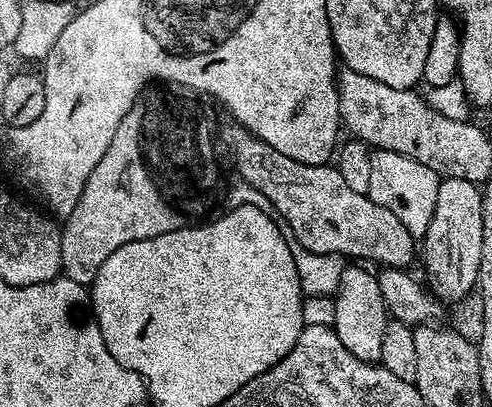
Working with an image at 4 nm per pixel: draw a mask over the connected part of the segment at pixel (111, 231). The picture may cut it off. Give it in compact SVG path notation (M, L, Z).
M135 110L127 113L124 121L120 121L116 129L116 137L112 137L112 145L98 161L84 185L84 193L80 193L80 201L76 201L76 209L72 209L70 215L65 216L62 232L62 269L61 274L67 279L83 285L93 284L96 273L120 245L130 245L132 241L144 241L152 237L160 237L164 233L172 233L184 226L179 214L166 208L166 204L158 200L157 192L154 192L138 156L141 111Z

